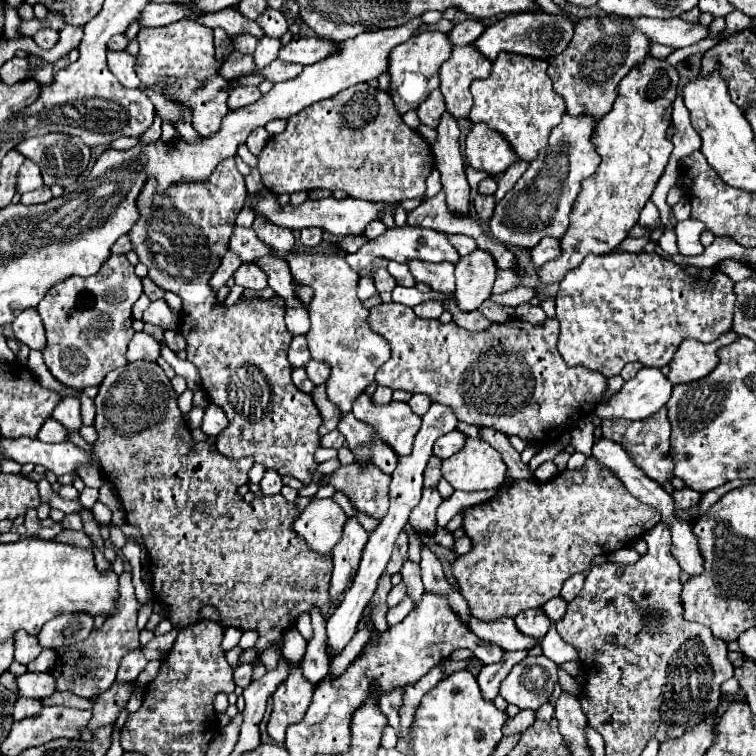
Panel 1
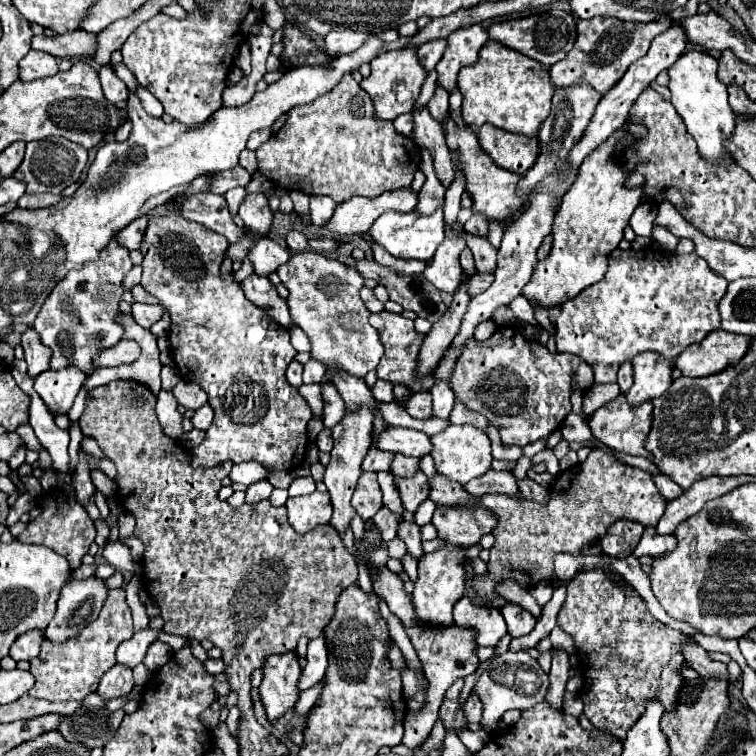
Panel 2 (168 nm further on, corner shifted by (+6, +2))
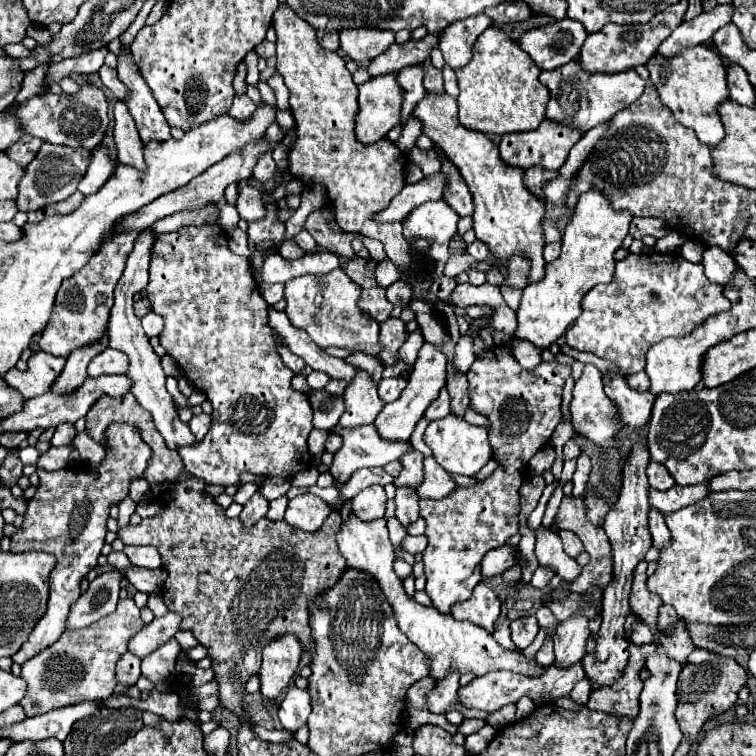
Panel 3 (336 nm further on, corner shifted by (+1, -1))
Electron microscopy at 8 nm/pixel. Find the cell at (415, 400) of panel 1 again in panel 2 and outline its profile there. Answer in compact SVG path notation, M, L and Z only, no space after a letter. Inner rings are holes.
M416 392L408 398L406 402L406 412L412 416L412 418L418 418L418 420L426 420L430 418L430 394L428 392Z

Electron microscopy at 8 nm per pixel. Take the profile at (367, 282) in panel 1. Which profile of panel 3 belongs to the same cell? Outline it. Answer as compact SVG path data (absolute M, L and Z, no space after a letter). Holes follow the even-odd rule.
M390 260L379 262L376 271L376 280L379 286L387 288L389 285L400 279L400 273Z

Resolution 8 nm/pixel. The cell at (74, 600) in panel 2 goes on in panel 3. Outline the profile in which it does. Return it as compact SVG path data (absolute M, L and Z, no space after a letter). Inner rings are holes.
M111 569L107 573L97 575L91 583L87 593L83 593L77 603L71 607L69 619L67 619L67 629L71 627L87 627L101 617L113 613L119 601L119 591L121 591L121 579L125 577L123 571Z

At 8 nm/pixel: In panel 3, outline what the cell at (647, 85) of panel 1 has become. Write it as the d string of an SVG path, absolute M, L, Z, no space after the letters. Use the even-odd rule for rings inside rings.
M591 189L579 197L573 219L561 239L563 249L559 259L545 265L545 277L539 283L531 283L523 289L523 299L517 309L515 339L529 341L539 349L549 349L567 333L581 313L581 299L585 293L599 283L611 283L615 267L613 253L627 237L631 219L631 213L611 209L609 201L599 191Z

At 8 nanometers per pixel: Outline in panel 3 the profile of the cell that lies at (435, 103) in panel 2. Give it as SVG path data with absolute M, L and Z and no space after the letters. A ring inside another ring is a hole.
M425 59L421 65L423 65L423 69L425 69L425 75L423 75L423 85L425 85L425 89L427 89L427 91L433 91L433 93L443 93L441 69L435 69L429 59Z

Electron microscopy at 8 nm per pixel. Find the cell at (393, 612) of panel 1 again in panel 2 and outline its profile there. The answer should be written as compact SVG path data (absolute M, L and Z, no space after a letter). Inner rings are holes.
M407 553L402 559L402 565L410 580L415 583L418 578L418 560Z

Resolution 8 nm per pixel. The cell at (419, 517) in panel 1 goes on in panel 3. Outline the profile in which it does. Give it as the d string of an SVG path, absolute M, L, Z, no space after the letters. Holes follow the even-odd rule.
M417 449L407 451L399 463L403 465L401 475L393 481L397 487L409 485L409 487L419 487L419 481L423 481L423 455Z

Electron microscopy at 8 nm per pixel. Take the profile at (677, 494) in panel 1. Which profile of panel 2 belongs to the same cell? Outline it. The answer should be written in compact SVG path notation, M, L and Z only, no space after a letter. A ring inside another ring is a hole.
M664 474L654 476L654 484L658 486L660 494L662 494L666 500L674 500L674 498L682 496L682 488L680 488L676 482L672 482L670 478L666 478Z

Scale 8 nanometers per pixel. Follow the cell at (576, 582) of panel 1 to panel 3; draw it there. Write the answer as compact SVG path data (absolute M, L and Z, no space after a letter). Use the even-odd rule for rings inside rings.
M465 719L465 721L459 725L457 733L461 733L461 735L467 737L467 735L471 735L471 733L477 733L483 725L485 725L483 719Z

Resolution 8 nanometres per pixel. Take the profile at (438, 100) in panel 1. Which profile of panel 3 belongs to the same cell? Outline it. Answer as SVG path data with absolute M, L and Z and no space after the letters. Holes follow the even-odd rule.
M441 155L441 161L443 161L443 167L441 169L447 169L447 173L451 173L451 189L447 189L445 201L461 217L473 215L473 199L471 199L471 193L469 193L465 181L463 181L463 177L459 177L459 171L457 169L451 169L451 165L447 165L447 159L443 155Z

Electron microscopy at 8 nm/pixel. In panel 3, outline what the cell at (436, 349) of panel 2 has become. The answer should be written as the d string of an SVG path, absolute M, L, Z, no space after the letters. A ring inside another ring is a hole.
M423 343L419 357L415 361L415 367L409 375L409 383L403 389L401 397L393 403L387 403L373 423L377 433L385 441L409 441L409 437L411 437L417 421L423 417L427 405L439 395L441 387L445 387L445 365L447 365L447 357L443 357L443 353L439 353L439 349L435 349L435 345Z

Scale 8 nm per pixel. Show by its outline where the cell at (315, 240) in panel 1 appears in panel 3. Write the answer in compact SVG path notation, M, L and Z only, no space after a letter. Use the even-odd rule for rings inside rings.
M285 241L283 245L281 245L281 249L279 249L279 255L283 255L283 259L299 259L299 257L303 257L305 255L305 251L301 251L299 247L297 247L297 243L293 243L293 241Z

